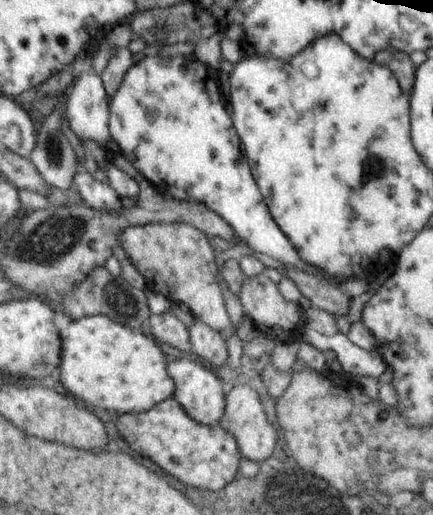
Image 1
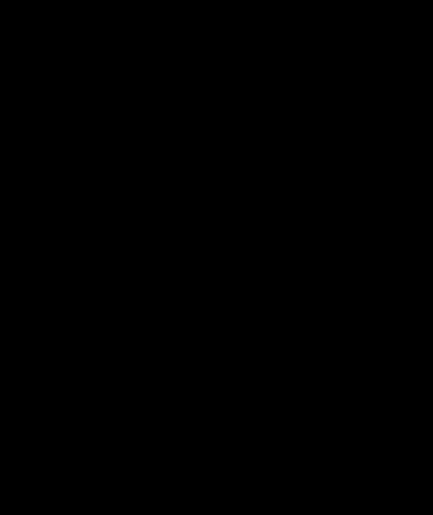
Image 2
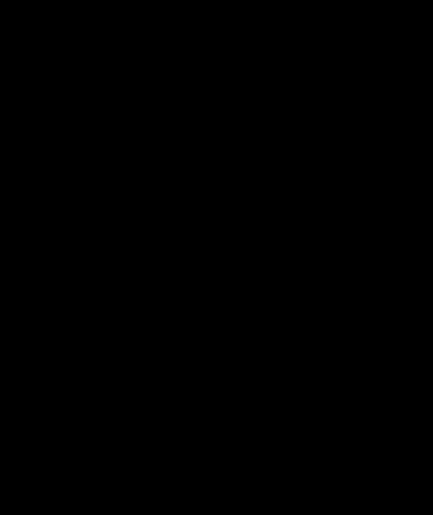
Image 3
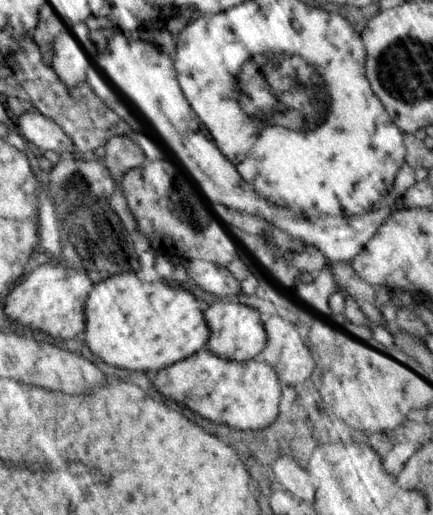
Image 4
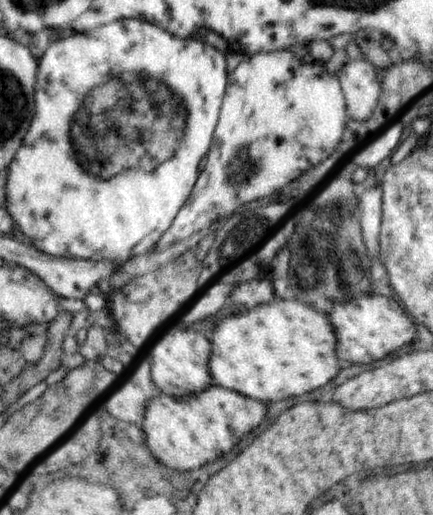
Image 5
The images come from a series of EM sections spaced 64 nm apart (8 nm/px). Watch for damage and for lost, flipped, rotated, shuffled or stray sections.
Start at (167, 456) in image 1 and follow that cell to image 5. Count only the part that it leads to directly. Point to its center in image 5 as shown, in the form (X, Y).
(181, 434)

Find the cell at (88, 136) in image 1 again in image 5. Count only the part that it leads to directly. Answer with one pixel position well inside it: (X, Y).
(361, 88)

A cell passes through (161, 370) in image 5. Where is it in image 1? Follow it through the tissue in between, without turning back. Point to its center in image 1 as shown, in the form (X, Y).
(199, 393)

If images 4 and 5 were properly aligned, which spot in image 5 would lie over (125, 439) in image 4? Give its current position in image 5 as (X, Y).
(302, 469)

